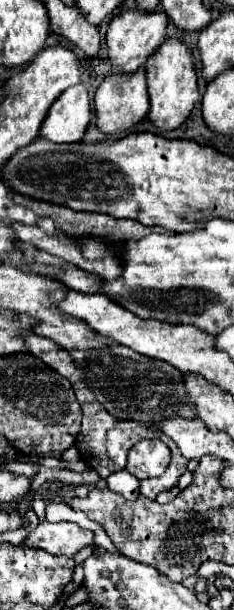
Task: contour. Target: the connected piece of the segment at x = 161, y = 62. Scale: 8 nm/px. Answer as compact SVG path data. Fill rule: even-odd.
M177 38L165 40L161 48L147 60L145 76L147 76L147 90L151 100L147 120L151 120L159 130L167 130L167 132L177 130L189 118L195 102L199 100L197 74L195 74L191 50Z

